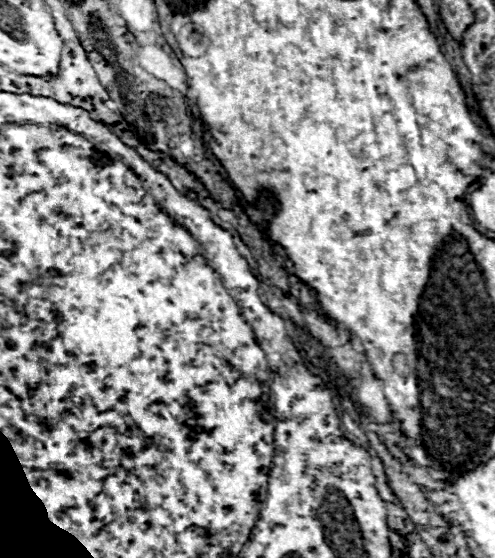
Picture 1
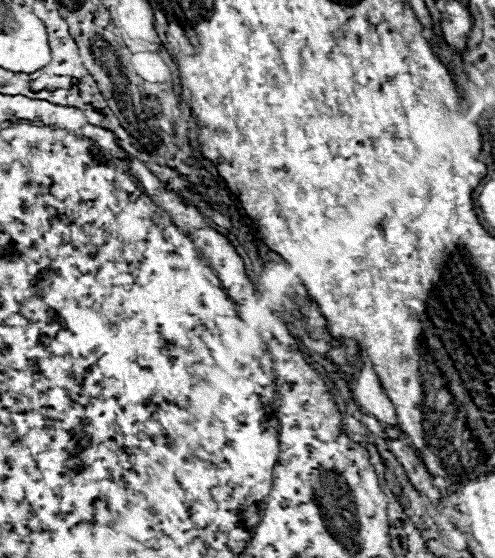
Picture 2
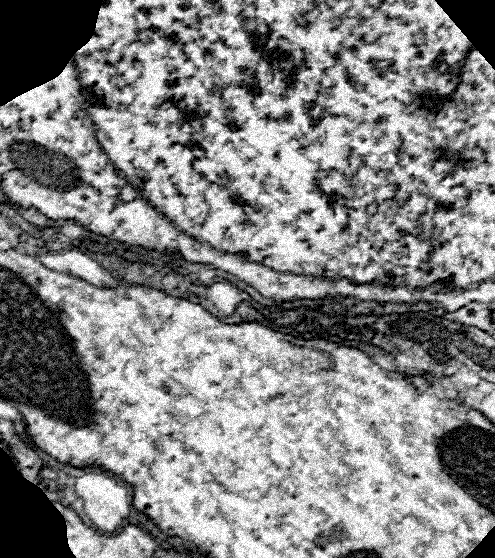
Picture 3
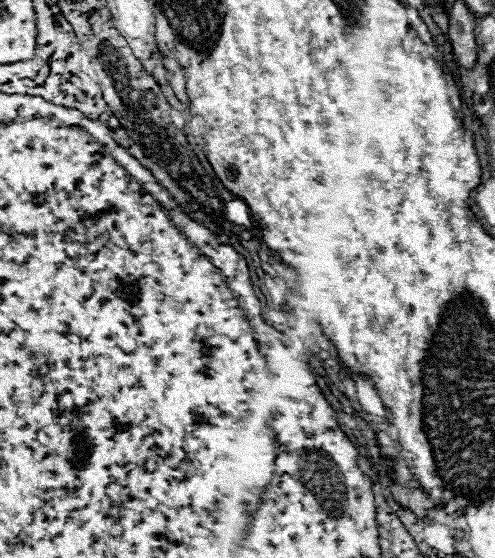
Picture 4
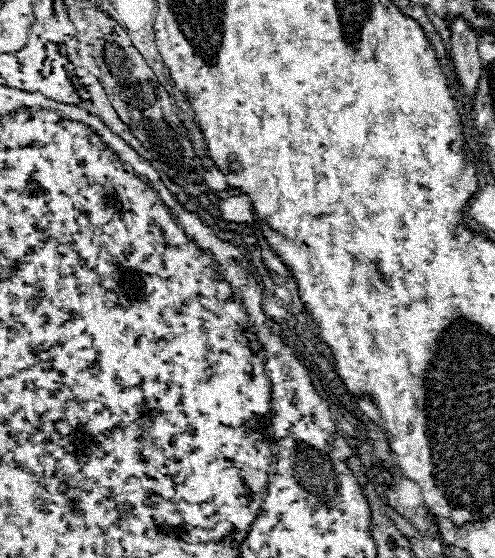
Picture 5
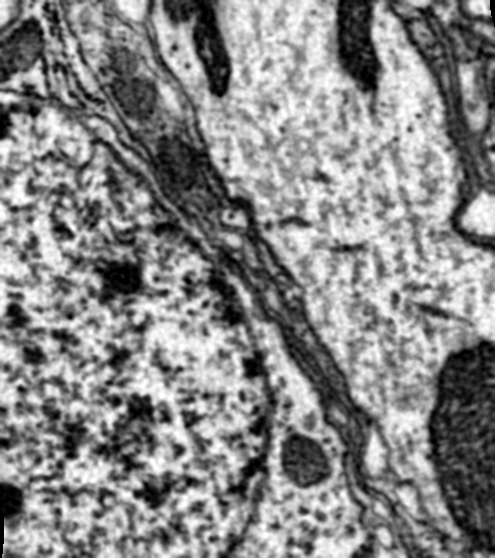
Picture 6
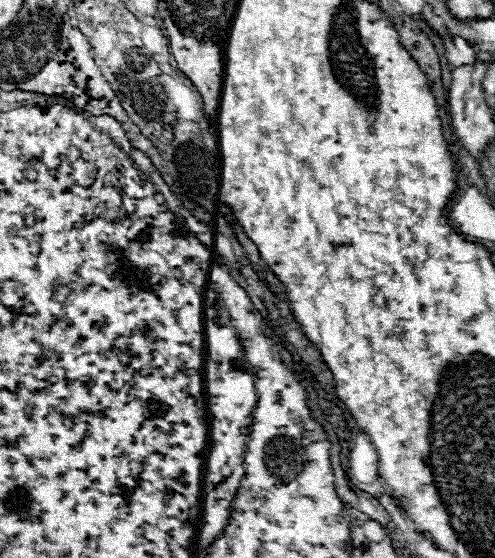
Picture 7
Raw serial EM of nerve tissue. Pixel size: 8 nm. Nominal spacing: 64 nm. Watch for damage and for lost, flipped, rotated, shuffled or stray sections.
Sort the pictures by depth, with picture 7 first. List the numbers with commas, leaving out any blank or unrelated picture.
7, 6, 5, 4, 3, 2, 1

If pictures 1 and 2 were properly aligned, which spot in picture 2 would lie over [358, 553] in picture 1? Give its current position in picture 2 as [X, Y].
[361, 549]

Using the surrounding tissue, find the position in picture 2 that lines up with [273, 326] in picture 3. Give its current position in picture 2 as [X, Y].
[256, 231]

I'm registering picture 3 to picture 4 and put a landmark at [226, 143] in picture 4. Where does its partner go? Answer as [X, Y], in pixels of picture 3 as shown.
[355, 373]

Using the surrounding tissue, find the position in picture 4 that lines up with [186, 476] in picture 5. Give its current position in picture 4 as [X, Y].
[185, 481]

